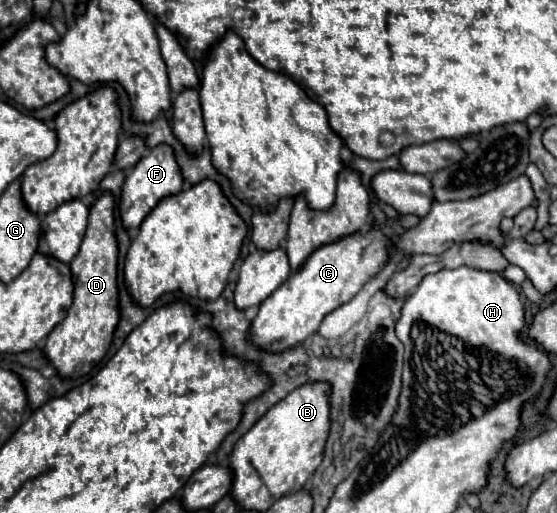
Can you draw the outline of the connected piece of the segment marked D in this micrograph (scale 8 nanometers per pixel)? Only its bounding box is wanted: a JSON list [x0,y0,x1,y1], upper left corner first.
[45,192,119,378]

